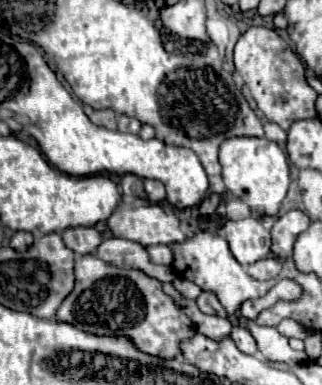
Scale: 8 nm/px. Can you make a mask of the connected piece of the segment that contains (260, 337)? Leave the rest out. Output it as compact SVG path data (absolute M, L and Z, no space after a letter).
M240 319L240 325L246 327L254 335L254 339L258 341L258 351L264 355L264 359L284 361L288 365L296 365L296 363L306 361L306 353L294 351L288 345L288 339L282 337L276 327L260 327L260 325L256 325L254 321L248 321L248 319Z

